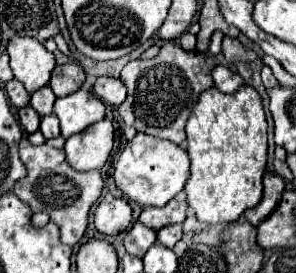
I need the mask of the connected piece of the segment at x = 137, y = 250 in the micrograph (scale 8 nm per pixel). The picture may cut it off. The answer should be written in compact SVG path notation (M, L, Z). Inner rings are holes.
M137 221L125 235L125 249L129 255L143 257L155 241L157 241L157 231L151 227L145 227Z

